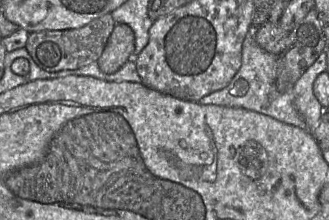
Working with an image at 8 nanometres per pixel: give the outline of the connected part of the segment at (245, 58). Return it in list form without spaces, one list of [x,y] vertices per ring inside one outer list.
[[[252,27],[243,41],[241,66],[237,73],[226,87],[204,96],[198,103],[243,108],[293,126],[305,128],[305,122],[294,106],[293,90],[285,93],[279,93],[276,90],[278,60],[279,55],[271,54],[257,44],[254,37],[254,27]]]

